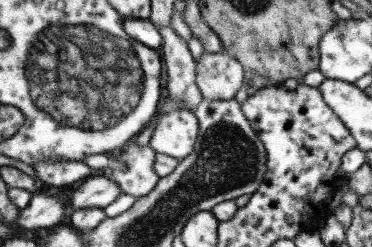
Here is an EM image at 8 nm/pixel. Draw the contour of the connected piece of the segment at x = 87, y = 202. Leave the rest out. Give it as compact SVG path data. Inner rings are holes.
M108 175L89 177L68 197L66 202L74 211L89 207L104 209L116 199L119 193L121 193L119 185Z

